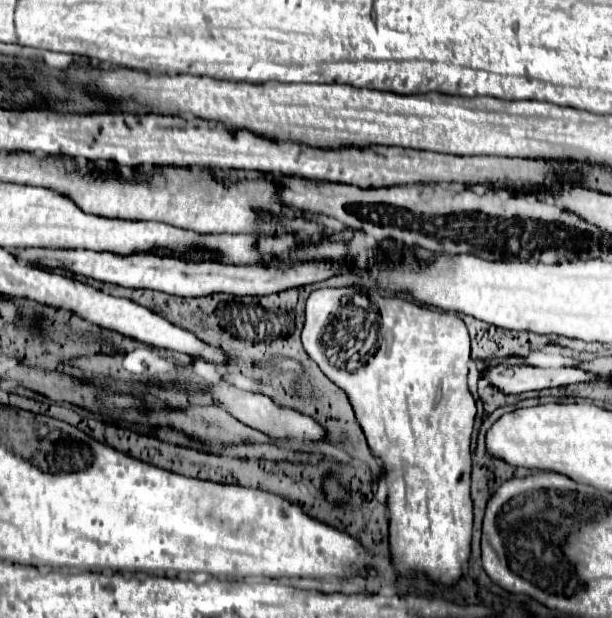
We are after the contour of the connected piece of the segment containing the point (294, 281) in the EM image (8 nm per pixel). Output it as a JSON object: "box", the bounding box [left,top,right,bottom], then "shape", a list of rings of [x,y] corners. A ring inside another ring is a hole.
{"box":[22,248,340,298],"shape":[[[28,248],[22,252],[24,262],[40,262],[48,268],[66,268],[74,274],[94,278],[108,284],[118,284],[124,288],[150,288],[182,298],[196,298],[196,296],[208,296],[214,292],[224,292],[232,296],[262,296],[272,294],[280,290],[288,290],[294,286],[304,286],[312,282],[326,280],[340,270],[332,264],[324,262],[306,262],[296,264],[290,270],[278,270],[278,268],[266,268],[266,266],[224,266],[216,262],[198,262],[198,264],[186,264],[182,260],[174,258],[160,258],[156,254],[132,254],[128,258],[108,254],[108,252],[90,252],[90,250],[52,250],[52,248]]]}

